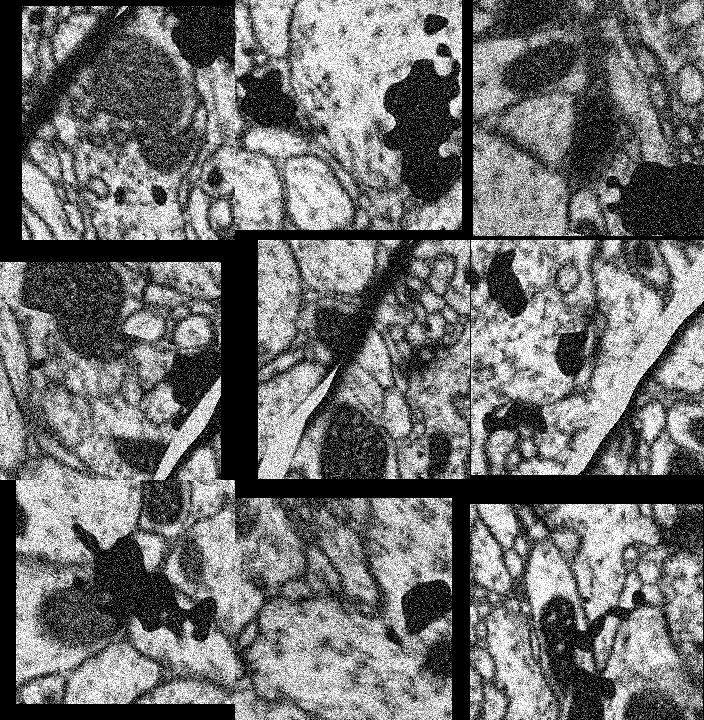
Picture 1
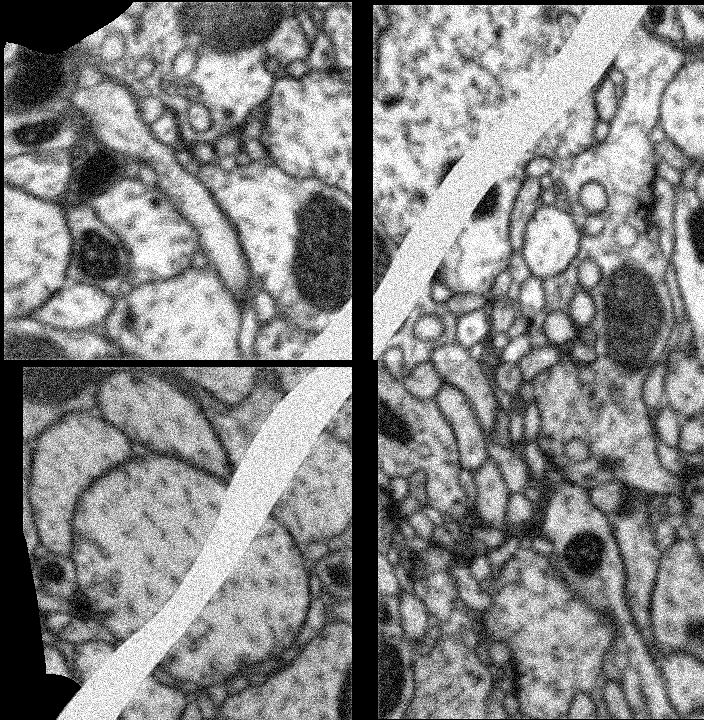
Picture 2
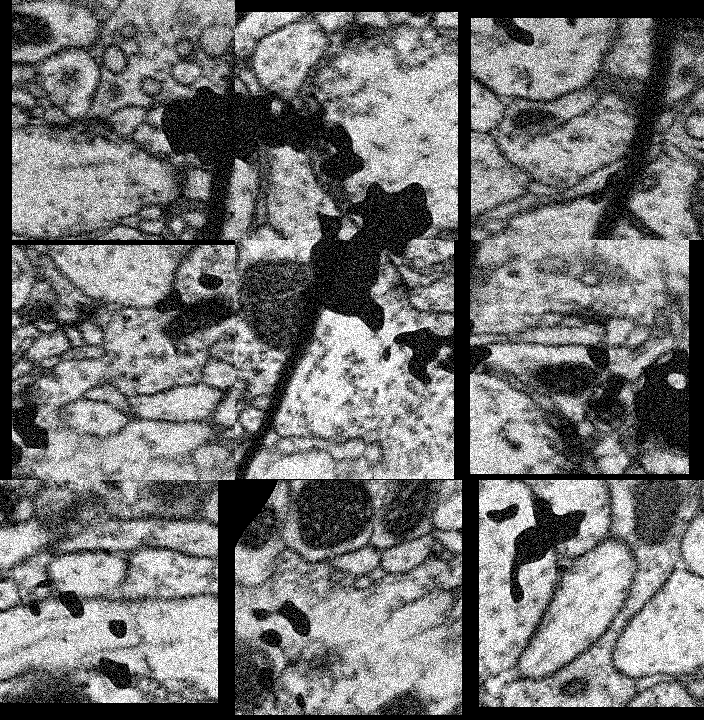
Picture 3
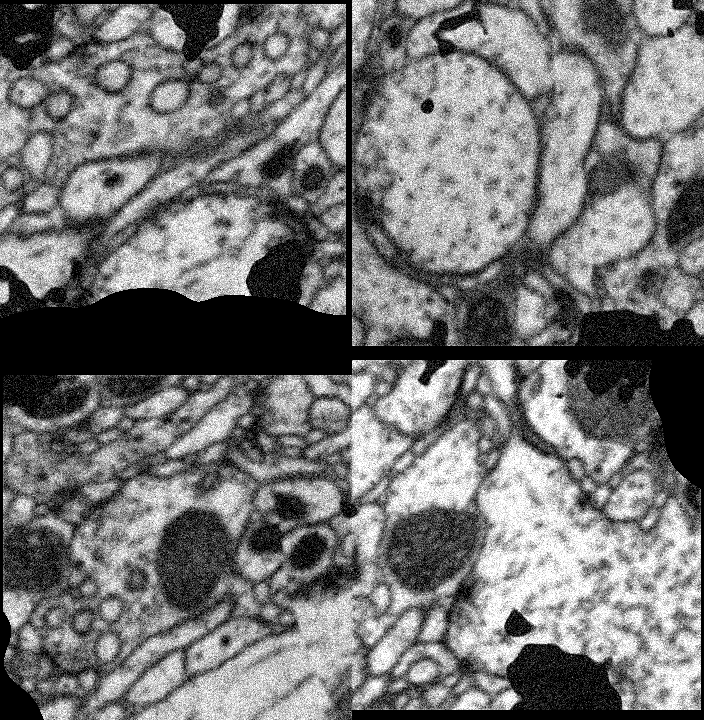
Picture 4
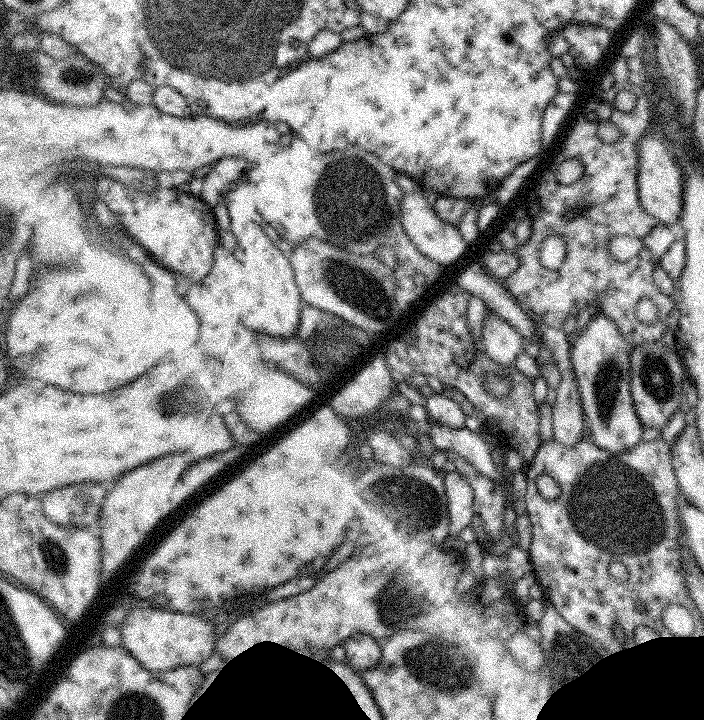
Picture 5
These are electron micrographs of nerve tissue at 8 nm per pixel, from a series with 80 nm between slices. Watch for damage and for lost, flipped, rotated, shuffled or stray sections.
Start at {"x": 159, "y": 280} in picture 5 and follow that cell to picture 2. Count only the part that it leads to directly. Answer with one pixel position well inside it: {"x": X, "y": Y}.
{"x": 78, "y": 307}

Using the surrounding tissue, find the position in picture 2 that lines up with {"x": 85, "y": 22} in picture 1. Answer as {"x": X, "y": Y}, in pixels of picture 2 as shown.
{"x": 553, "y": 217}

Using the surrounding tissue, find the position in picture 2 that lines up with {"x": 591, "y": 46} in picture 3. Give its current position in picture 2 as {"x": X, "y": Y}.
{"x": 16, "y": 210}

